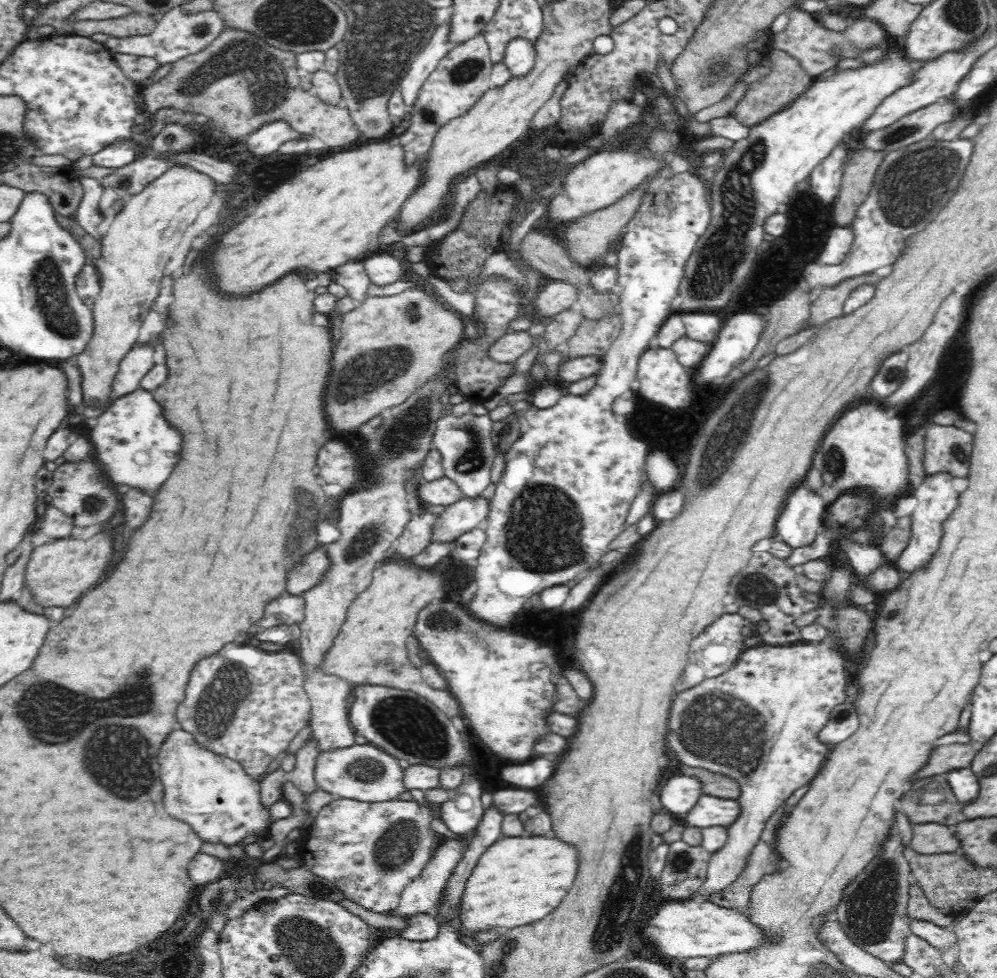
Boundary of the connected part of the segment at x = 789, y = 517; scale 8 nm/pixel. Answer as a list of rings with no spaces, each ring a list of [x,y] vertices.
[[[798,485],[789,493],[775,524],[776,538],[793,549],[813,545],[818,533],[825,529],[828,508],[816,491]]]

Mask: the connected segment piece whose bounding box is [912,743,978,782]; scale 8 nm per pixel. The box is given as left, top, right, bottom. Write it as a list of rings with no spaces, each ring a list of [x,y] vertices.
[[[948,743],[936,747],[931,752],[928,764],[912,776],[912,782],[916,779],[942,775],[956,768],[969,768],[977,752],[978,748],[968,743]]]

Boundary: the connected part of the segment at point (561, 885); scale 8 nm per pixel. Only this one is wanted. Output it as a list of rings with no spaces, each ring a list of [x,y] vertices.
[[[506,838],[492,844],[478,860],[461,896],[460,921],[474,931],[482,926],[516,928],[542,920],[552,912],[570,886],[578,868],[576,848],[558,838]]]

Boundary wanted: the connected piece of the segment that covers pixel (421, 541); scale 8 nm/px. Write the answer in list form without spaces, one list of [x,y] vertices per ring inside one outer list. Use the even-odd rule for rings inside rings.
[[[424,512],[413,515],[406,524],[405,531],[392,543],[390,552],[396,557],[414,558],[420,554],[431,542],[432,524],[436,522],[436,515]]]

